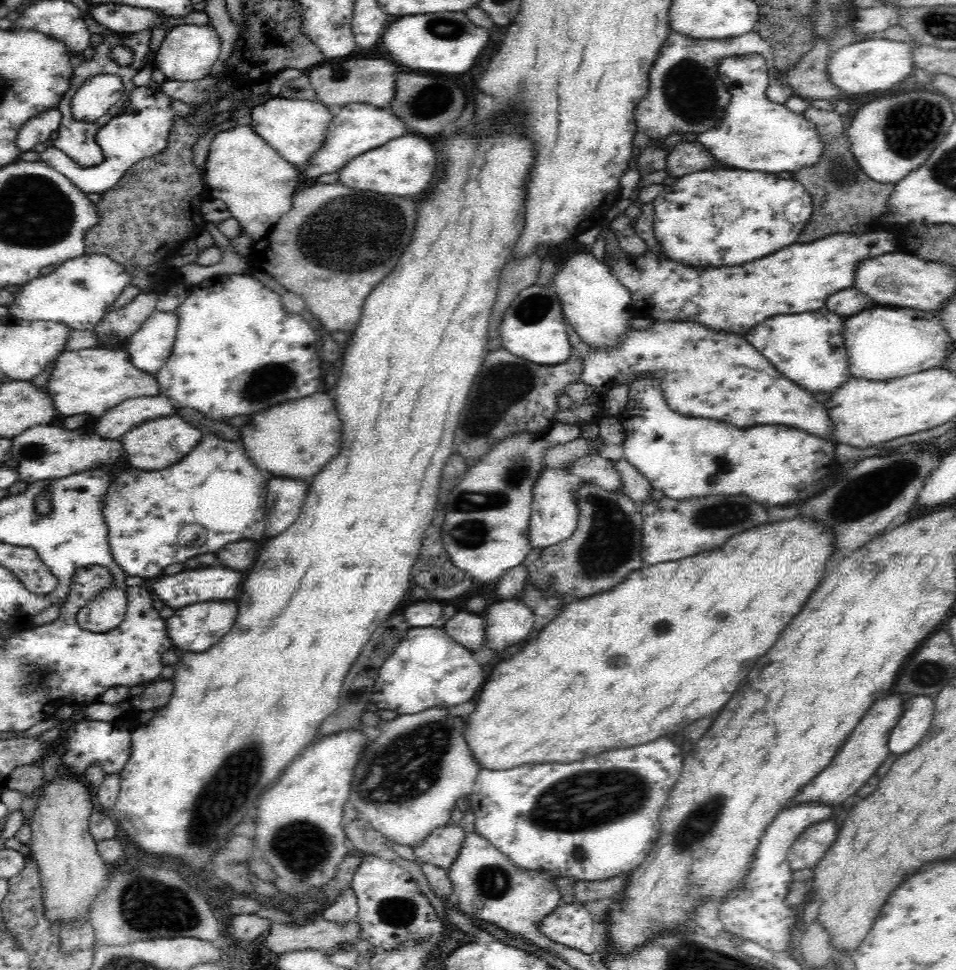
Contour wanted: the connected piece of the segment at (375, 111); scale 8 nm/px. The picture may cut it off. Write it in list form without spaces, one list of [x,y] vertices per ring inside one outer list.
[[[352,103],[333,109],[333,112],[332,121],[326,128],[322,148],[314,156],[310,156],[310,160],[306,162],[306,165],[299,167],[299,170],[304,170],[304,174],[310,176],[310,178],[338,172],[352,158],[356,158],[358,154],[364,154],[368,150],[378,148],[378,144],[386,144],[386,142],[390,142],[394,138],[400,138],[400,136],[408,134],[406,126],[398,120],[398,117],[394,117],[390,110],[380,110],[380,108],[374,108],[374,106],[368,106],[368,104],[364,103]]]

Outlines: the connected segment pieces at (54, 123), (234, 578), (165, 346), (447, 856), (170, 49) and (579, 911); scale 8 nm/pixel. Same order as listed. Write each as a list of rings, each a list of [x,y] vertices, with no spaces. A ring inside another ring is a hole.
[[[58,108],[36,114],[35,118],[24,122],[18,131],[14,147],[21,153],[42,148],[50,141],[50,134],[59,129],[61,120],[62,114]]]
[[[202,568],[202,570],[190,570],[190,572],[180,572],[176,576],[158,576],[146,581],[146,586],[154,599],[162,600],[164,606],[172,609],[181,609],[194,602],[208,602],[208,600],[232,600],[236,598],[240,584],[242,584],[242,574],[230,568]]]
[[[156,309],[123,345],[132,365],[138,370],[156,374],[170,359],[178,323],[175,309]]]
[[[444,826],[435,829],[424,842],[412,846],[416,862],[421,867],[423,863],[450,869],[462,848],[466,833],[462,826]]]
[[[178,25],[169,29],[157,52],[156,58],[150,64],[153,68],[159,68],[168,81],[197,81],[211,74],[212,65],[217,61],[221,53],[221,38],[214,27],[209,25]]]
[[[578,902],[558,905],[539,924],[540,933],[556,944],[592,954],[598,950],[590,941],[592,931],[589,914]]]

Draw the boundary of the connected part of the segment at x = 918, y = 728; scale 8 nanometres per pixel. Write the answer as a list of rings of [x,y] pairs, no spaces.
[[[916,696],[904,704],[904,714],[898,726],[890,732],[890,752],[904,754],[918,746],[922,736],[930,730],[934,716],[934,702],[928,696]]]

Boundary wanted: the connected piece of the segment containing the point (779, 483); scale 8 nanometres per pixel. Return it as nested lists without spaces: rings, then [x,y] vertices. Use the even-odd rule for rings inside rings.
[[[639,376],[629,384],[628,402],[618,414],[625,439],[624,457],[639,473],[646,475],[651,488],[662,490],[664,496],[674,500],[702,498],[714,494],[726,496],[750,496],[754,502],[764,506],[778,506],[798,498],[798,494],[812,482],[820,480],[832,470],[836,441],[822,440],[796,427],[784,425],[756,425],[738,430],[726,422],[716,422],[708,418],[687,417],[668,408],[658,380],[650,376]],[[708,478],[713,480],[709,483]]]

